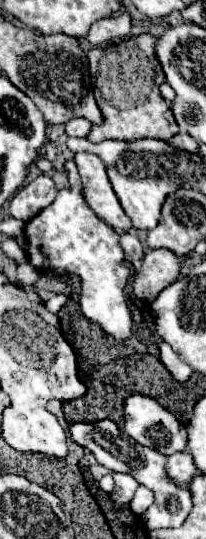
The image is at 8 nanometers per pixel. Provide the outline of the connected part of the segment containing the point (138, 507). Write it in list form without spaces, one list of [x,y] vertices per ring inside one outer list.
[[[140,486],[140,488],[136,490],[136,494],[134,494],[134,500],[132,500],[130,508],[132,508],[132,512],[134,512],[134,514],[142,516],[142,514],[144,514],[144,512],[150,508],[150,504],[152,504],[152,502],[154,502],[152,492],[150,492],[148,488]]]

